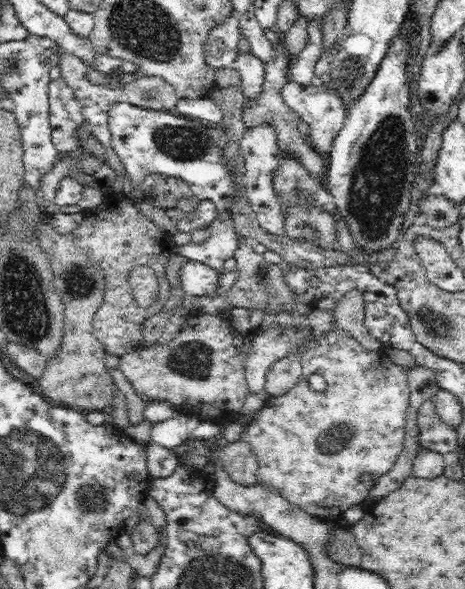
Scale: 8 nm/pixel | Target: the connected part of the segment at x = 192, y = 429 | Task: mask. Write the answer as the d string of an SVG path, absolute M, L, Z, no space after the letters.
M175 412L171 418L154 424L149 442L175 450L188 438L211 439L221 435L221 431L222 425L206 418Z

